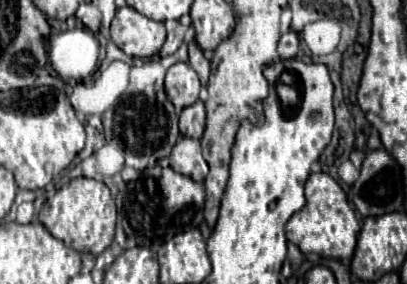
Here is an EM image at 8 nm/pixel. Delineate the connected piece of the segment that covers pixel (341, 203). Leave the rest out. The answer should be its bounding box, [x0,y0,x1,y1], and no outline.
[286,173,360,259]

